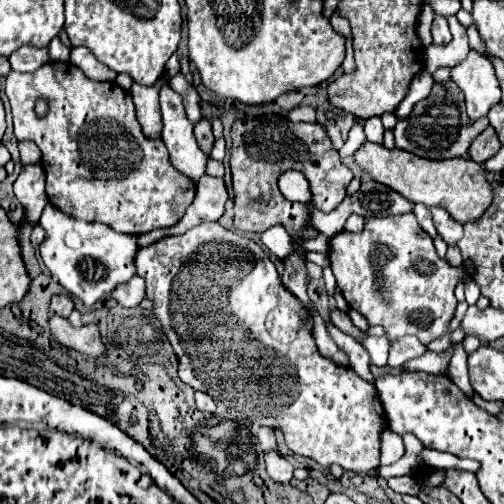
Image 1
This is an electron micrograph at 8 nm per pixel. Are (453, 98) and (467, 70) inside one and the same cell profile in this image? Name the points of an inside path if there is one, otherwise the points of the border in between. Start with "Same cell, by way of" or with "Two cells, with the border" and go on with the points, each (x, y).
Two cells, with the border (451, 78), (464, 92), (466, 113), (470, 116), (470, 119), (476, 120), (487, 116)

